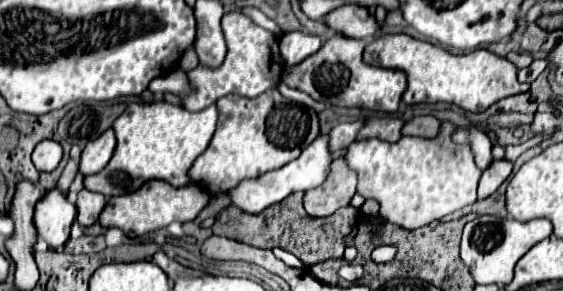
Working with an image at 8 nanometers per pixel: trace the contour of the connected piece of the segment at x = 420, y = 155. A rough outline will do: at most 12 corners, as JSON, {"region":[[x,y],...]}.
{"region":[[441,122],[433,140],[353,142],[357,192],[427,226],[477,200],[481,170]]}

